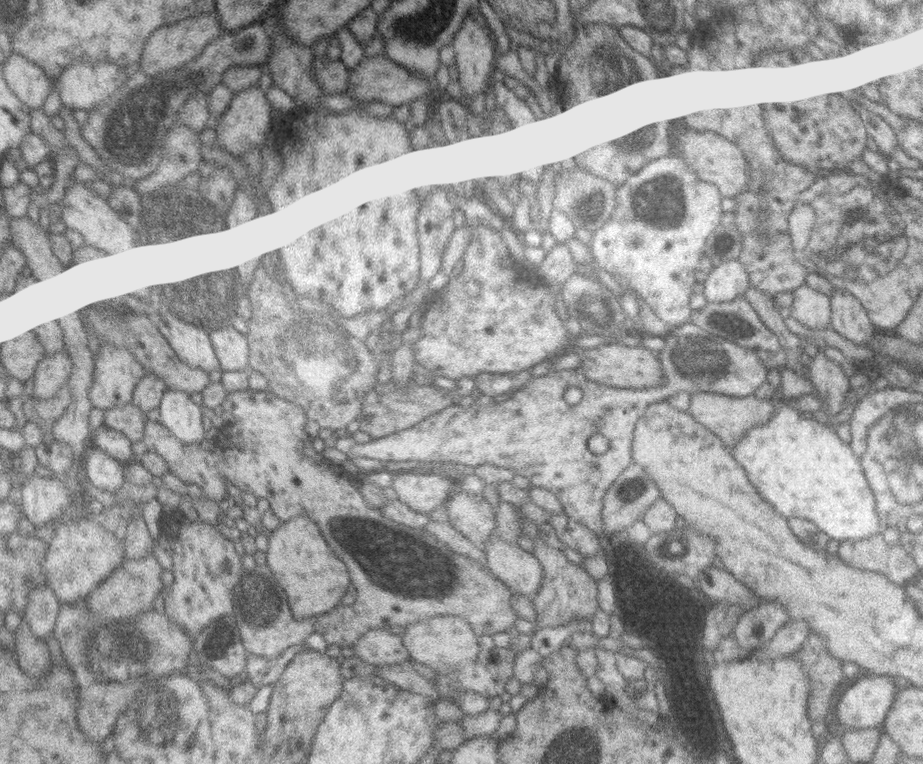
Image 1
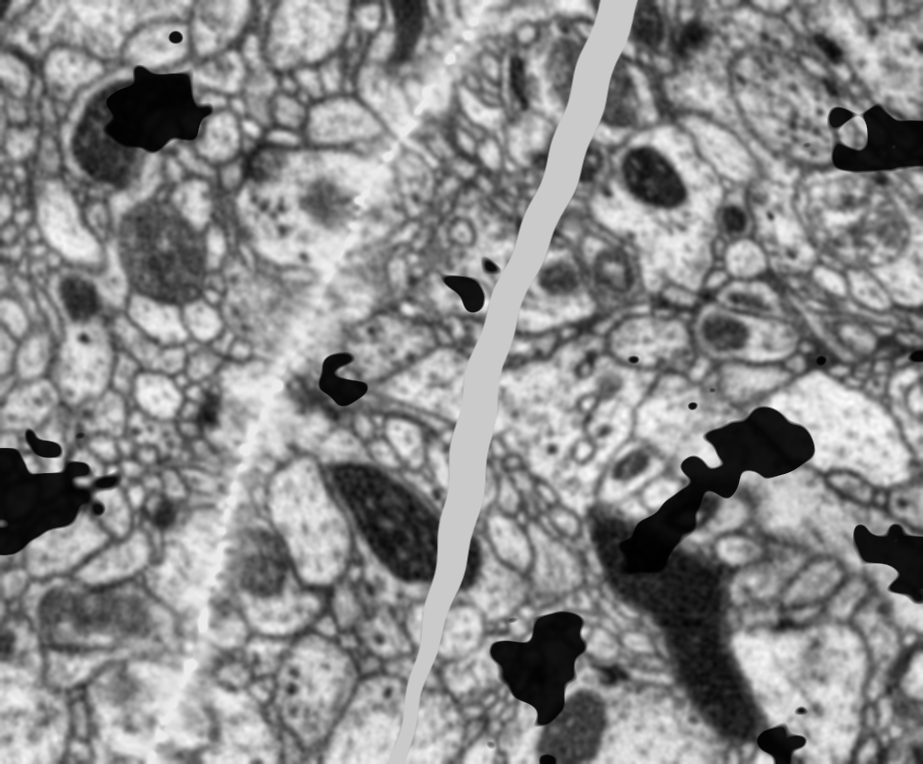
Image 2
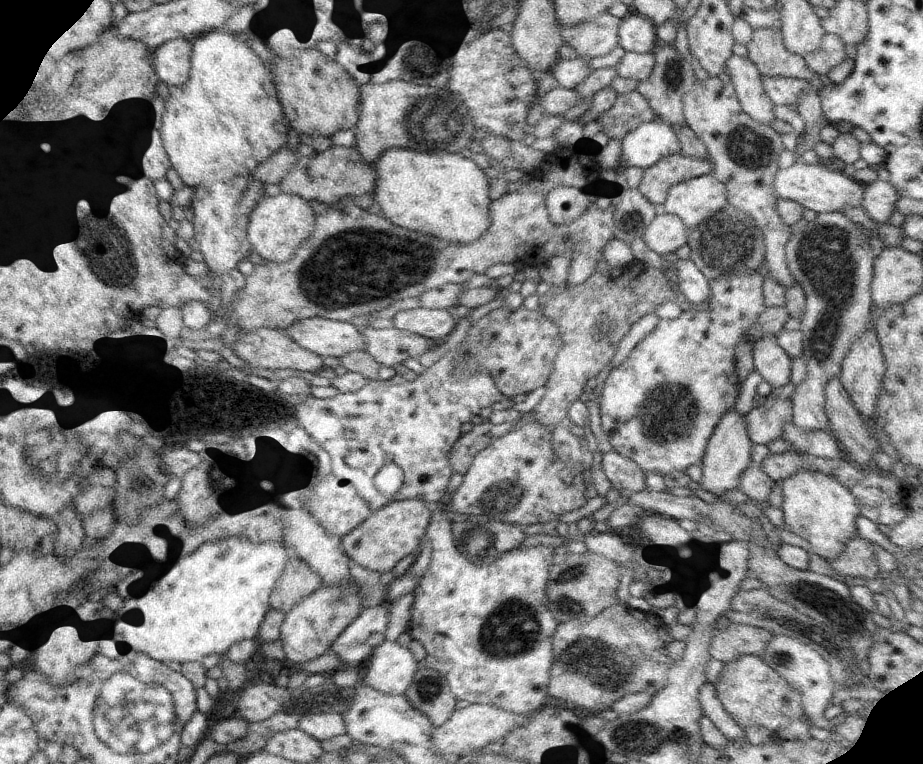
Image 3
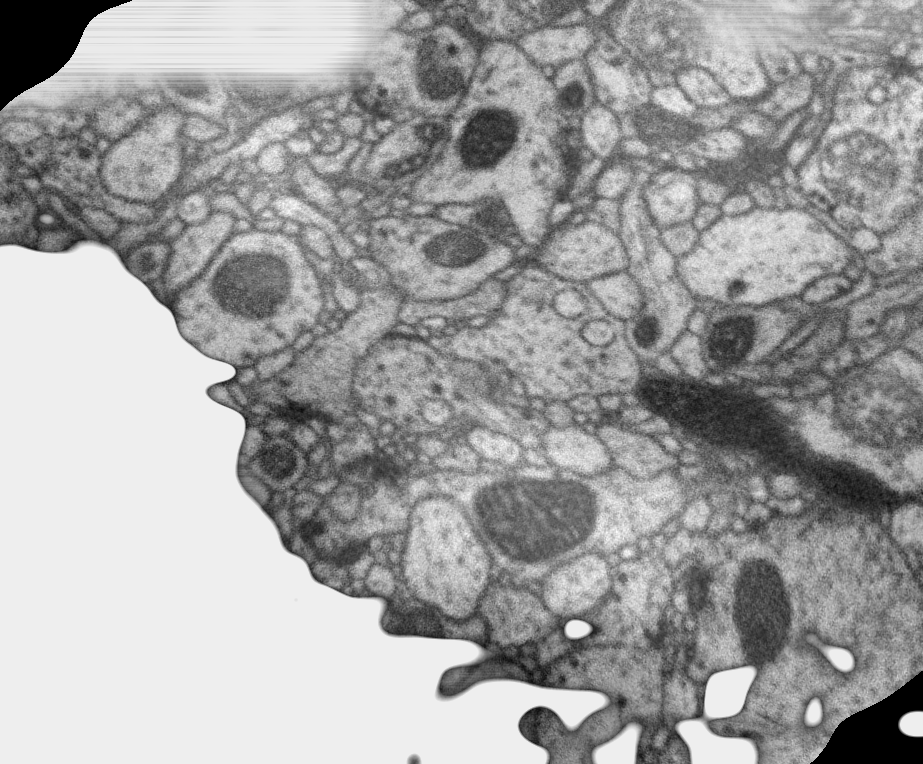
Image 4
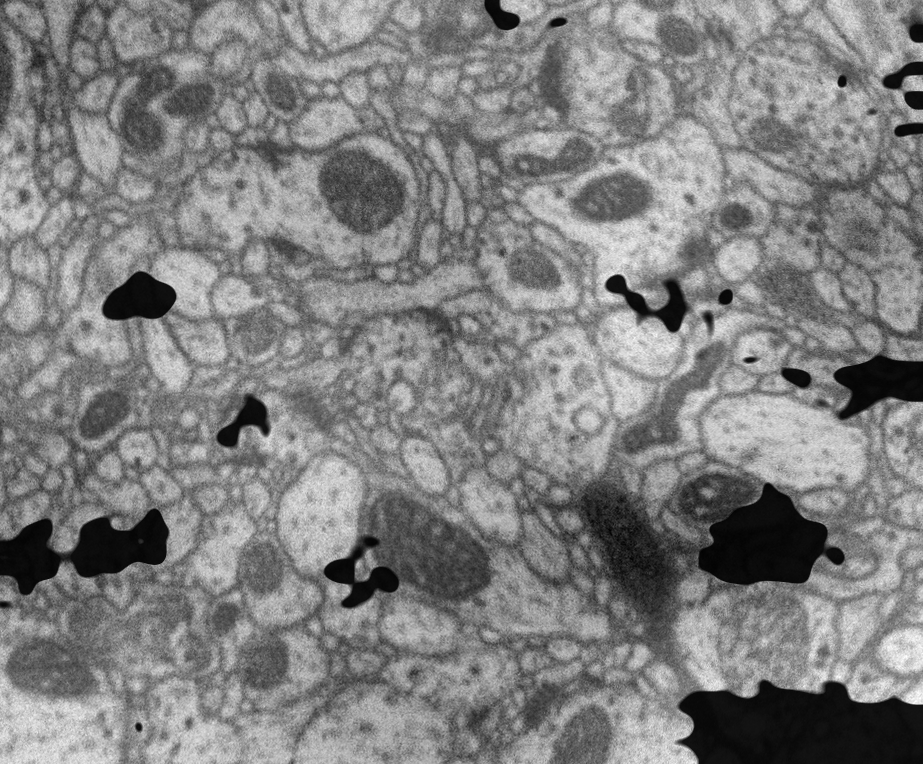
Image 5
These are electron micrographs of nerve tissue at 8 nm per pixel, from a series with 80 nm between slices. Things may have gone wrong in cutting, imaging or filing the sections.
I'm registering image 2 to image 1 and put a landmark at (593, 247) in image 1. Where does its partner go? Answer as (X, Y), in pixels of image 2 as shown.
(604, 210)

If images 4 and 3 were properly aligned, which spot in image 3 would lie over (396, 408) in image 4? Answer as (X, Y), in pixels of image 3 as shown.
(524, 319)

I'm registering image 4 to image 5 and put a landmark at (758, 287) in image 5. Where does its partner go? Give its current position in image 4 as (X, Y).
(629, 136)

